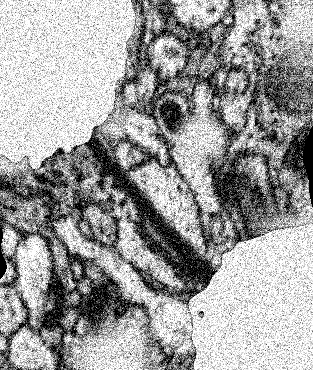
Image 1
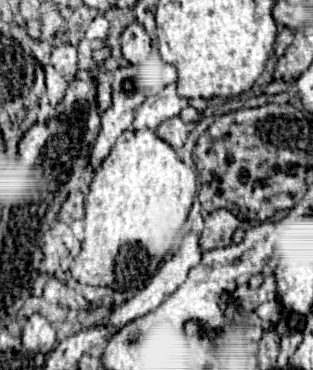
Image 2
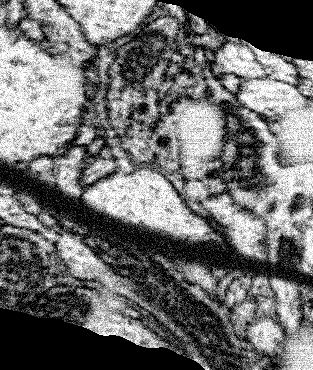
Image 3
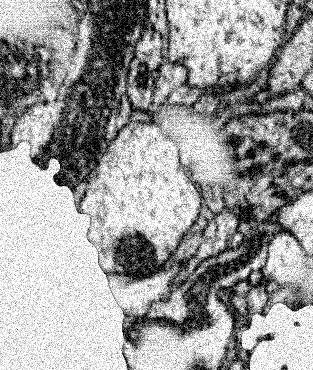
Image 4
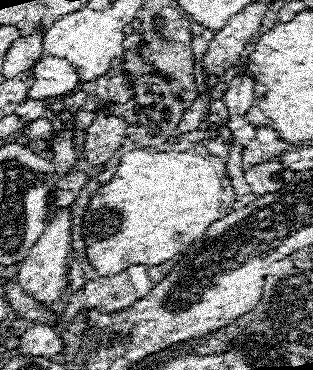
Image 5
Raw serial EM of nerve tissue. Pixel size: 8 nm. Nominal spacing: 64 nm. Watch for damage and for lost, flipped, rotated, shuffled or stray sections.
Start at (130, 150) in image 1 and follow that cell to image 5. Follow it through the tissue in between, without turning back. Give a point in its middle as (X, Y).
(219, 146)

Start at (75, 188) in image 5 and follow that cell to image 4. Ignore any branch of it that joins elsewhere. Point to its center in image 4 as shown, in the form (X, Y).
(219, 234)

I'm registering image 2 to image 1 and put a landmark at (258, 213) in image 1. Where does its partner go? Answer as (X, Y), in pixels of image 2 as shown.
(29, 200)

